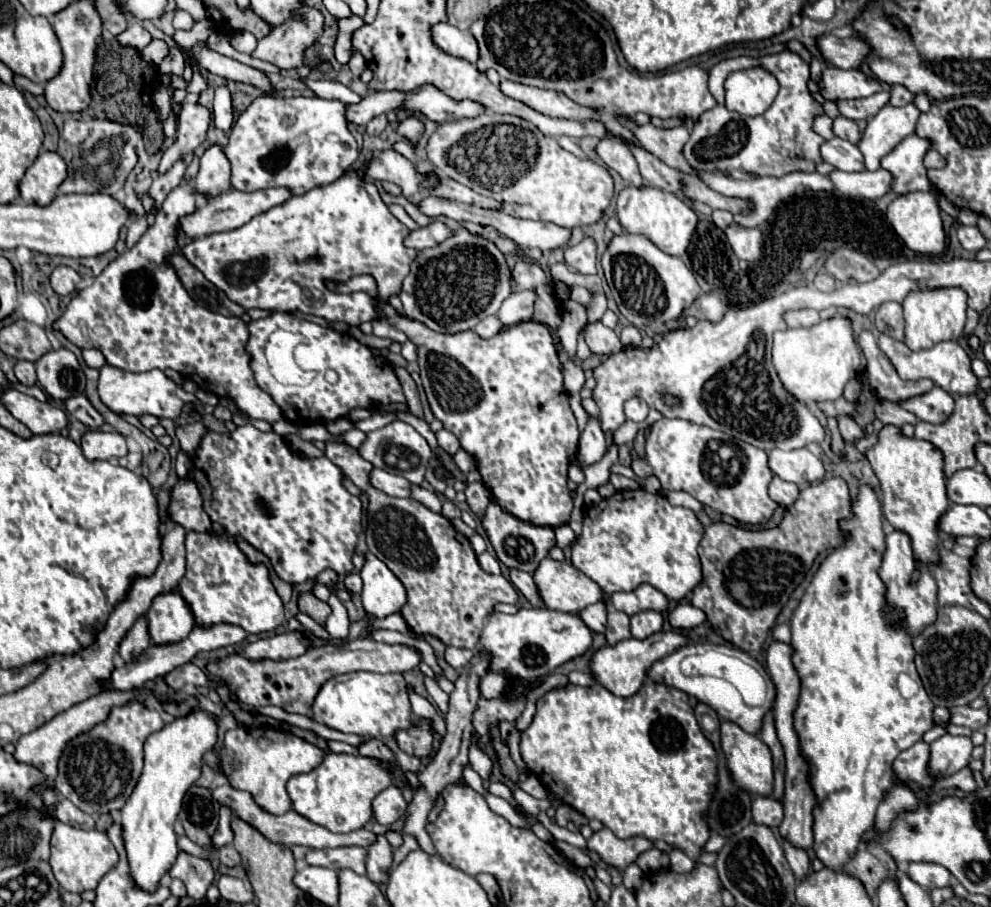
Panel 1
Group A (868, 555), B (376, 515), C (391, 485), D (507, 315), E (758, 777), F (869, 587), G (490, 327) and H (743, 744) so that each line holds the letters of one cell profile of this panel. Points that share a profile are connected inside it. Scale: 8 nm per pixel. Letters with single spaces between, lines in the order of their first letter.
A F
B
C
D
E H
G

